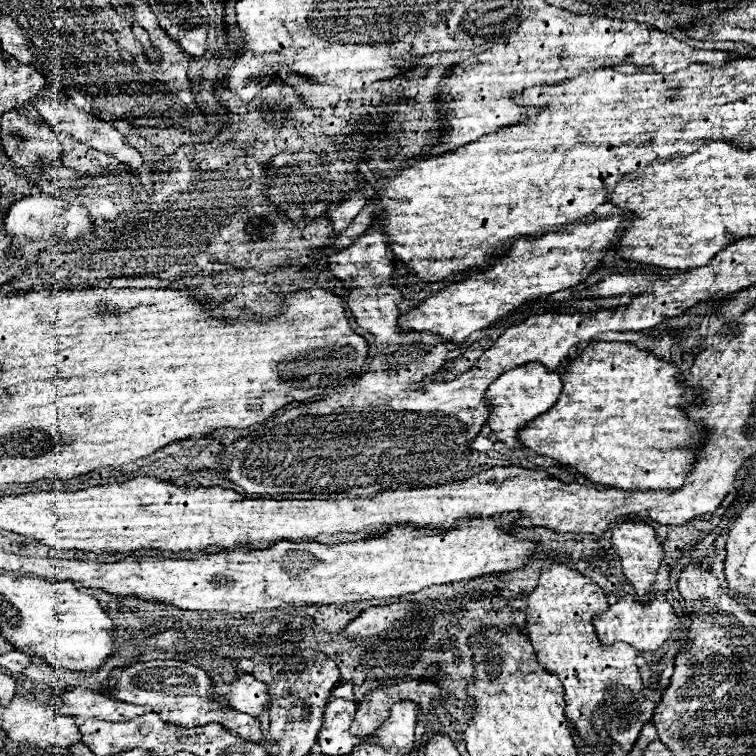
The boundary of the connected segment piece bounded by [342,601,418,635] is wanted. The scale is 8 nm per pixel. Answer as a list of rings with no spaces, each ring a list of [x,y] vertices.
[[[398,601],[384,607],[370,607],[362,615],[358,615],[350,625],[346,625],[342,635],[380,635],[392,625],[392,621],[404,619],[406,613],[416,613],[416,609],[418,603],[408,601]]]

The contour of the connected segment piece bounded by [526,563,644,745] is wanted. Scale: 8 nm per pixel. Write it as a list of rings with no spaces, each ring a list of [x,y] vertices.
[[[554,563],[550,569],[544,569],[526,607],[526,629],[538,653],[538,661],[564,685],[566,715],[590,745],[600,739],[594,733],[590,717],[600,705],[612,701],[614,693],[618,693],[616,685],[622,685],[622,691],[632,695],[644,689],[636,667],[638,653],[622,641],[612,645],[600,643],[592,617],[604,609],[608,609],[606,593],[590,577],[584,577],[564,563]]]

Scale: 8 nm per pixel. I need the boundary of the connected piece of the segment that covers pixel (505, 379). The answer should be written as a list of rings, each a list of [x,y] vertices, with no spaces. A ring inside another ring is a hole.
[[[526,363],[522,367],[506,371],[494,383],[490,383],[490,387],[486,391],[486,397],[484,397],[484,403],[490,409],[488,427],[498,435],[498,439],[504,445],[508,445],[512,449],[518,449],[520,447],[518,431],[528,421],[532,421],[534,417],[548,411],[558,401],[560,391],[562,391],[560,375],[548,371],[542,363]]]

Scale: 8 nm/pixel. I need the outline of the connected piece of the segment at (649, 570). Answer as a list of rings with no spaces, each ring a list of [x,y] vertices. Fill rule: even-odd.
[[[628,519],[628,521],[620,521],[612,527],[612,547],[616,549],[616,555],[620,557],[622,563],[622,573],[626,575],[626,579],[634,585],[638,595],[648,595],[652,585],[654,585],[654,577],[658,571],[658,565],[662,561],[662,545],[656,541],[654,529],[644,523],[644,521],[636,521],[636,519]]]

